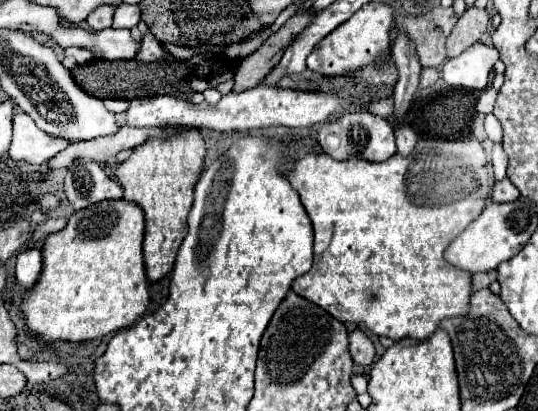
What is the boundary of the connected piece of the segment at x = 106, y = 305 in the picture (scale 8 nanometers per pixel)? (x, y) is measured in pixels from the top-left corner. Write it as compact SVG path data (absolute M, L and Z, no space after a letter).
M123 199L75 211L65 229L47 235L37 283L21 297L29 337L41 343L101 339L133 325L149 305L143 265L143 211Z

